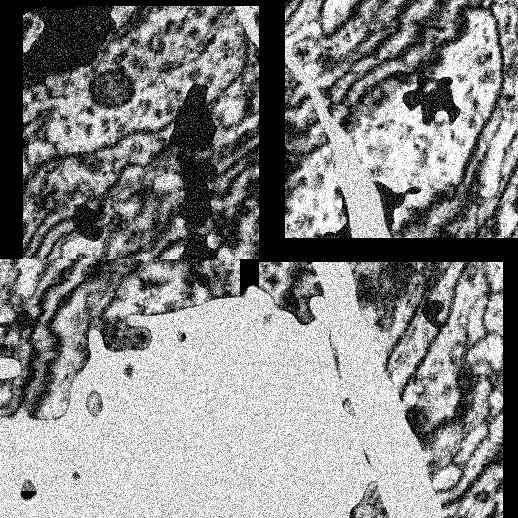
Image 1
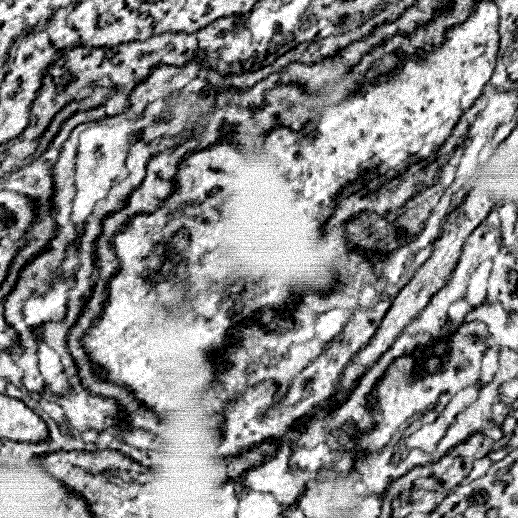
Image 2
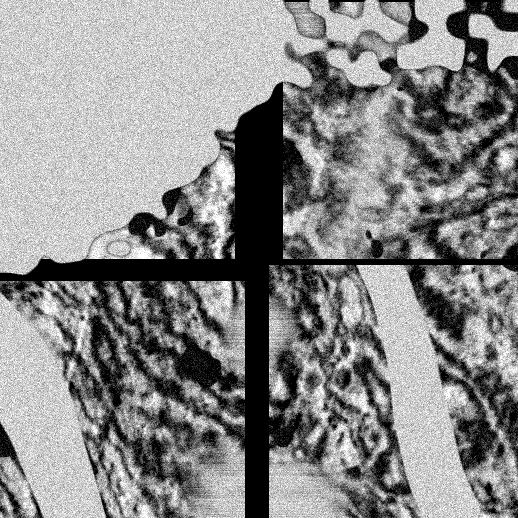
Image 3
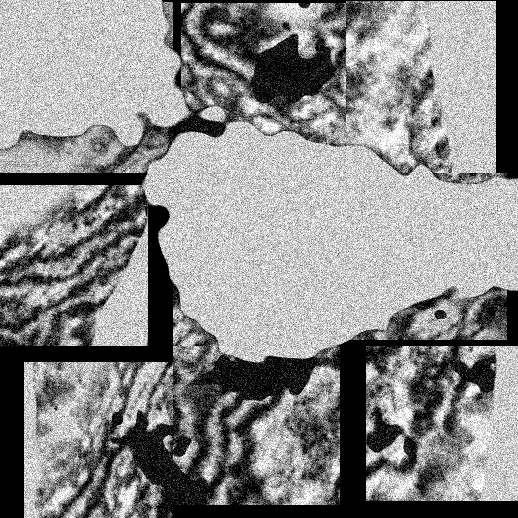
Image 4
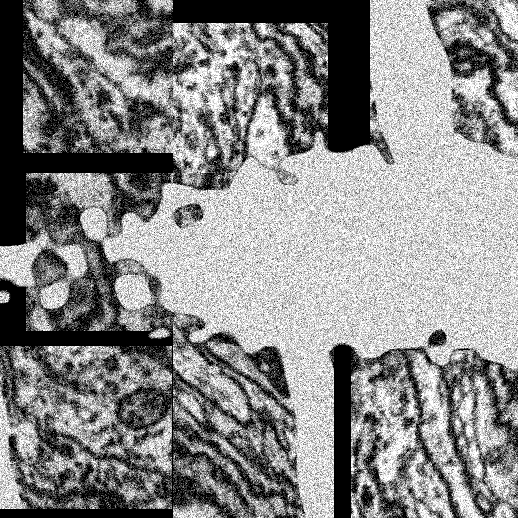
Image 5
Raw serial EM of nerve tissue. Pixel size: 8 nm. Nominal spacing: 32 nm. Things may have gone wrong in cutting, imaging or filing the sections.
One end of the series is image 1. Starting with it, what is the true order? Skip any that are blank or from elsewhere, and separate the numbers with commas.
1, 2, 5, 4, 3

